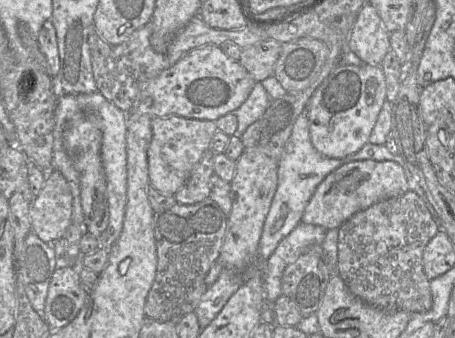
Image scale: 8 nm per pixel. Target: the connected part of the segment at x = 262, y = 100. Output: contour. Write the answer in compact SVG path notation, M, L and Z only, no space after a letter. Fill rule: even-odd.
M256 82L248 98L236 111L232 112L238 121L238 127L234 135L241 138L245 130L261 118L271 100L261 82Z

